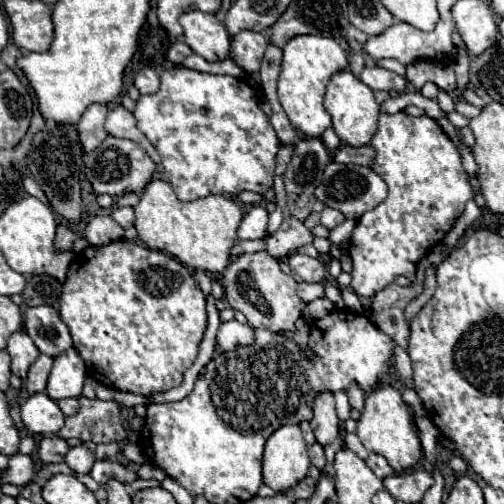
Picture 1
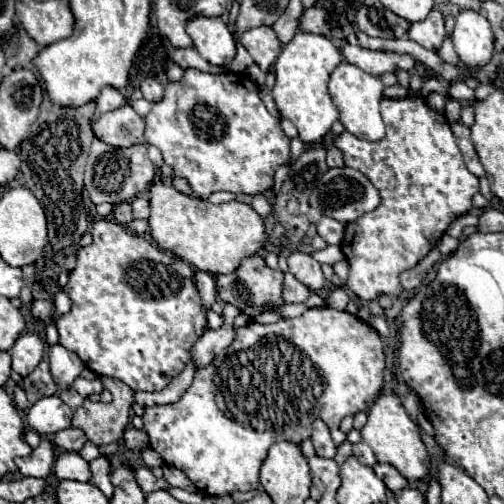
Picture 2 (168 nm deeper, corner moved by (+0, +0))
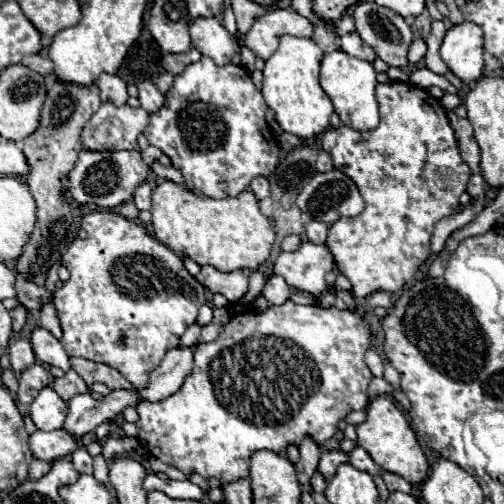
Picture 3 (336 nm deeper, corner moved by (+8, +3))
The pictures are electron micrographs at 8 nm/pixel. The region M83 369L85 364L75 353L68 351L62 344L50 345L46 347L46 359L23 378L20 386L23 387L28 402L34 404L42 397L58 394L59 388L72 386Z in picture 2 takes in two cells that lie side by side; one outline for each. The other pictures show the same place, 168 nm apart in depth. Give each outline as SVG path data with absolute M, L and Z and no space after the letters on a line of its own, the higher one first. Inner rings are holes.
M62 344L46 347L46 359L49 361L50 372L59 388L67 389L73 381L81 376L85 364L75 353L68 351Z
M43 359L36 370L23 378L20 386L23 387L28 402L31 404L37 403L42 397L51 397L58 394L59 390L59 386L50 372L47 359Z

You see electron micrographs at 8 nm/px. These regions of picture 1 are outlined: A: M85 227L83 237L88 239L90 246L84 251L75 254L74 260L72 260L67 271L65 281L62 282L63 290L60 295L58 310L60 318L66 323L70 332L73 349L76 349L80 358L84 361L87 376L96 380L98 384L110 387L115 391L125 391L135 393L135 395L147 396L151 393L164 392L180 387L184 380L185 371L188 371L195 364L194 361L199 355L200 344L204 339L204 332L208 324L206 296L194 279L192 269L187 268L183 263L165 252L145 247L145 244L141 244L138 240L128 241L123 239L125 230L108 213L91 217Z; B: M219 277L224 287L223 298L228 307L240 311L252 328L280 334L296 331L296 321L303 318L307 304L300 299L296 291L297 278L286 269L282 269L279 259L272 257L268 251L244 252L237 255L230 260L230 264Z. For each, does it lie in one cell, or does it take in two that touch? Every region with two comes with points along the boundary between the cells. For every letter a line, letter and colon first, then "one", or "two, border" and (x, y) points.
A: two, border (122, 238), (99, 246), (90, 246)
B: one

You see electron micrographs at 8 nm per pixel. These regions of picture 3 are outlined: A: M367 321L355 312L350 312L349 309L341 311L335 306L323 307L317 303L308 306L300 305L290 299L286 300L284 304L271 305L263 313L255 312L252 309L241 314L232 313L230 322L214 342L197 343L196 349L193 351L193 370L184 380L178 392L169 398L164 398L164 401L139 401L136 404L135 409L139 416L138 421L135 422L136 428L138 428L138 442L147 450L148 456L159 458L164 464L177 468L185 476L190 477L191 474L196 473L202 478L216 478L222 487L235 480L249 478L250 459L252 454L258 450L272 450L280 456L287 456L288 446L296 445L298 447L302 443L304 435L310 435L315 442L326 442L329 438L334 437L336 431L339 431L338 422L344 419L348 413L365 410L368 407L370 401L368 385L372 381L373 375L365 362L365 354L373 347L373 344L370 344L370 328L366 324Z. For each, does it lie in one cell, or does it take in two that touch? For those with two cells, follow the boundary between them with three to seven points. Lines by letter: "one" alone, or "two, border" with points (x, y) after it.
A: one

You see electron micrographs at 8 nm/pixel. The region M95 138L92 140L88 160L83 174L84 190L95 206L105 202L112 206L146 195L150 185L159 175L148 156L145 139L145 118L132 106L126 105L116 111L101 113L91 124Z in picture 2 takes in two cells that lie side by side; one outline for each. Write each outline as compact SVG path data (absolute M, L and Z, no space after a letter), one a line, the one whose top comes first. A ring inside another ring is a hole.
M126 105L116 111L101 113L91 124L95 138L116 148L147 144L145 118L132 106Z
M98 138L92 140L83 174L83 188L88 192L95 206L105 202L115 206L146 195L150 185L157 179L154 175L156 173L159 175L157 167L154 167L149 159L147 145L139 144L128 148L116 148L107 145Z

